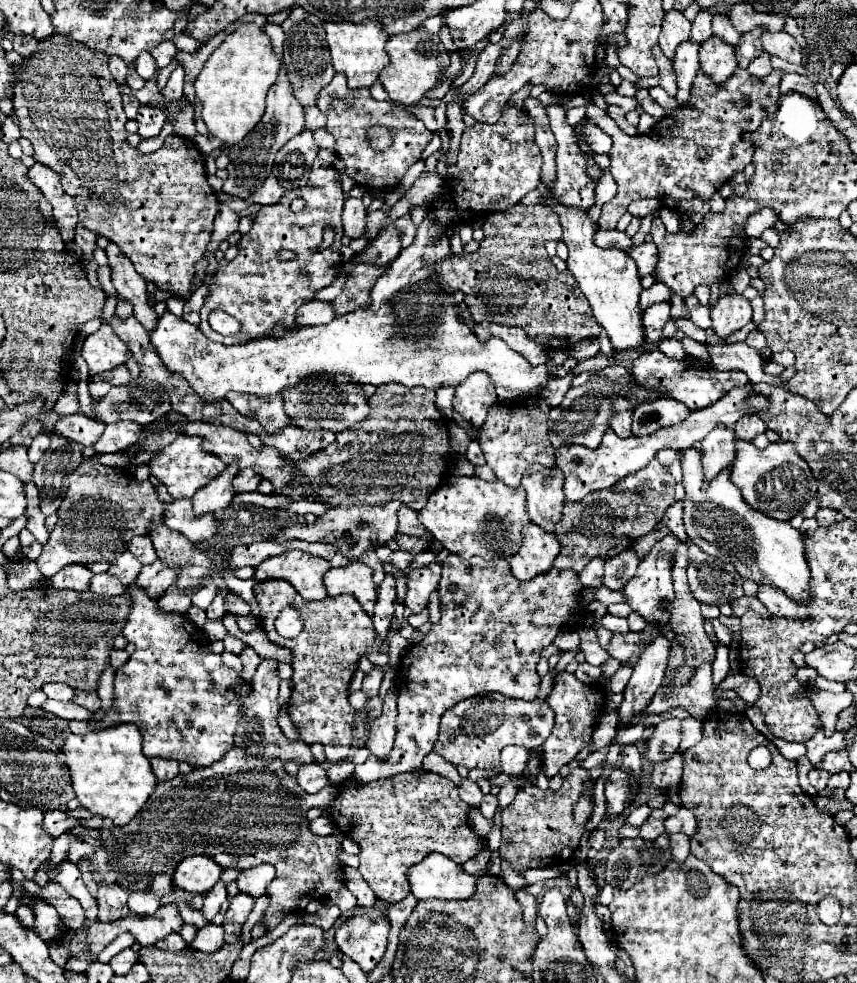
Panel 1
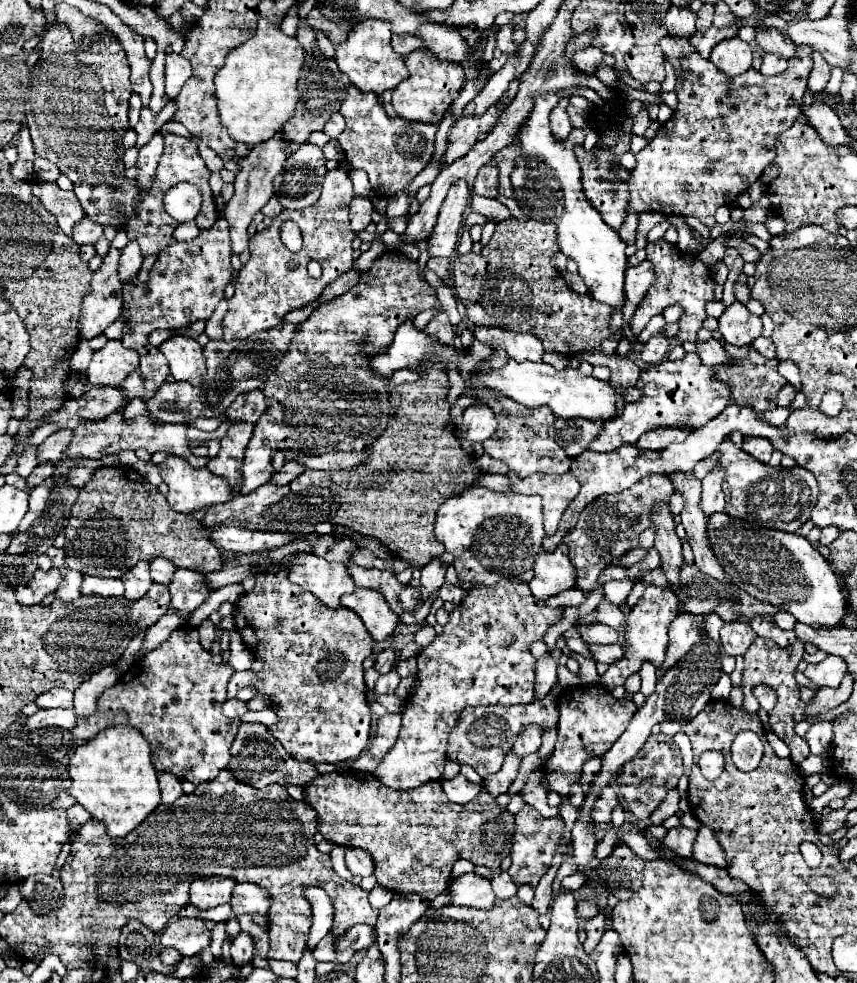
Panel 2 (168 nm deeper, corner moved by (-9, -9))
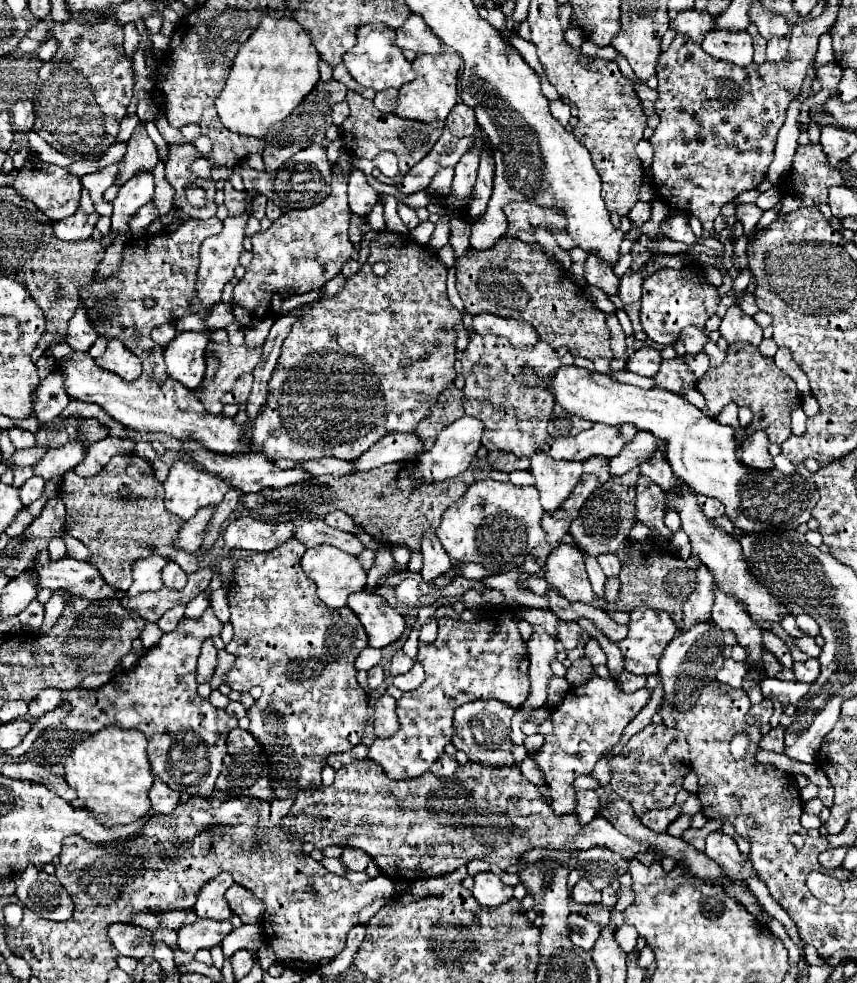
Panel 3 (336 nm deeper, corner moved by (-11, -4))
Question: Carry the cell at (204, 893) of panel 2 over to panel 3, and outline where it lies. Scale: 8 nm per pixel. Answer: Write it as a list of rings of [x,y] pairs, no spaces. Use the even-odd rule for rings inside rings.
[[[228,872],[218,874],[214,880],[206,882],[198,894],[196,900],[196,914],[198,918],[210,918],[210,920],[228,920],[232,916],[226,900],[224,900],[224,892],[234,884],[232,876]]]

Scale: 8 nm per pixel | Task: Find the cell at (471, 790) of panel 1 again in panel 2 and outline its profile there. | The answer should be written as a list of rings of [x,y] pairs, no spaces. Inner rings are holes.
[[[456,775],[450,781],[442,781],[442,789],[444,789],[444,793],[448,795],[450,801],[462,803],[462,805],[476,799],[476,795],[480,795],[480,791],[482,791],[480,785],[470,783],[464,775]]]

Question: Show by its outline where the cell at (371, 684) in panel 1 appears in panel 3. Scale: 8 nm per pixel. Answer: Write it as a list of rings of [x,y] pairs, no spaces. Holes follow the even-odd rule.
[[[398,650],[392,658],[392,666],[390,666],[390,674],[398,676],[398,674],[406,674],[410,668],[414,666],[414,660],[410,656],[406,656],[402,650]]]

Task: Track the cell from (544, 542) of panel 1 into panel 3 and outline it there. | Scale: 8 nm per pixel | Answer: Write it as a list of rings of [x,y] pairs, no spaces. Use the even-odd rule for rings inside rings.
[[[560,544],[548,556],[546,562],[546,582],[560,590],[570,602],[592,602],[596,594],[592,592],[584,558],[576,546]]]

